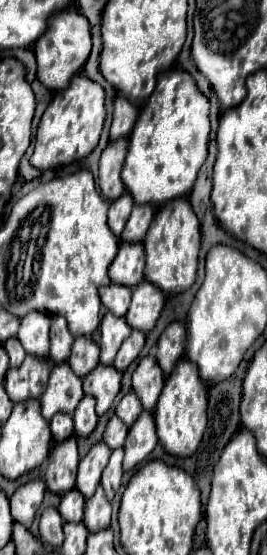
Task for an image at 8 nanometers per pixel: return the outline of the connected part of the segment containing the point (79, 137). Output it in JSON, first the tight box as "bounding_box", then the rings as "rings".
{"bounding_box":[31,74,105,170],"rings":[[[83,74],[73,76],[69,88],[63,92],[57,92],[51,104],[47,106],[45,114],[41,116],[41,122],[37,128],[35,152],[31,156],[31,166],[37,170],[51,170],[89,156],[91,150],[97,146],[103,124],[105,124],[103,100],[105,100],[105,92],[97,82],[89,80]]]}

